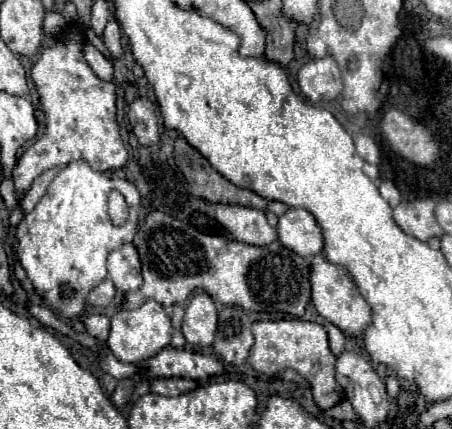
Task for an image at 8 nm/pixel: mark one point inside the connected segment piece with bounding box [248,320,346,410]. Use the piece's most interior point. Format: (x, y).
(298, 344)

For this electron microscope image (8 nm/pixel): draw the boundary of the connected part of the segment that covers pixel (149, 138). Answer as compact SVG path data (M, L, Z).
M136 98L130 104L128 120L130 120L134 136L138 138L138 142L142 146L152 146L152 144L158 142L158 138L160 138L160 134L158 134L158 116L154 112L154 106L152 106L150 100Z

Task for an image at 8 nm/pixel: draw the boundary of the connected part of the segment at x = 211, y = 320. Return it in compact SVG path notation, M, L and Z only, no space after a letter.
M196 294L184 314L182 332L186 340L194 346L212 346L218 328L216 304L206 294Z

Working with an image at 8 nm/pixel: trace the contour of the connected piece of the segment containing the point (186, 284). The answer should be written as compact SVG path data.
M154 210L144 218L134 244L142 260L144 284L140 292L162 306L184 304L194 290L204 290L224 306L242 306L250 312L284 312L302 318L310 302L310 258L290 252L278 240L268 246L240 244L238 240L202 234Z

